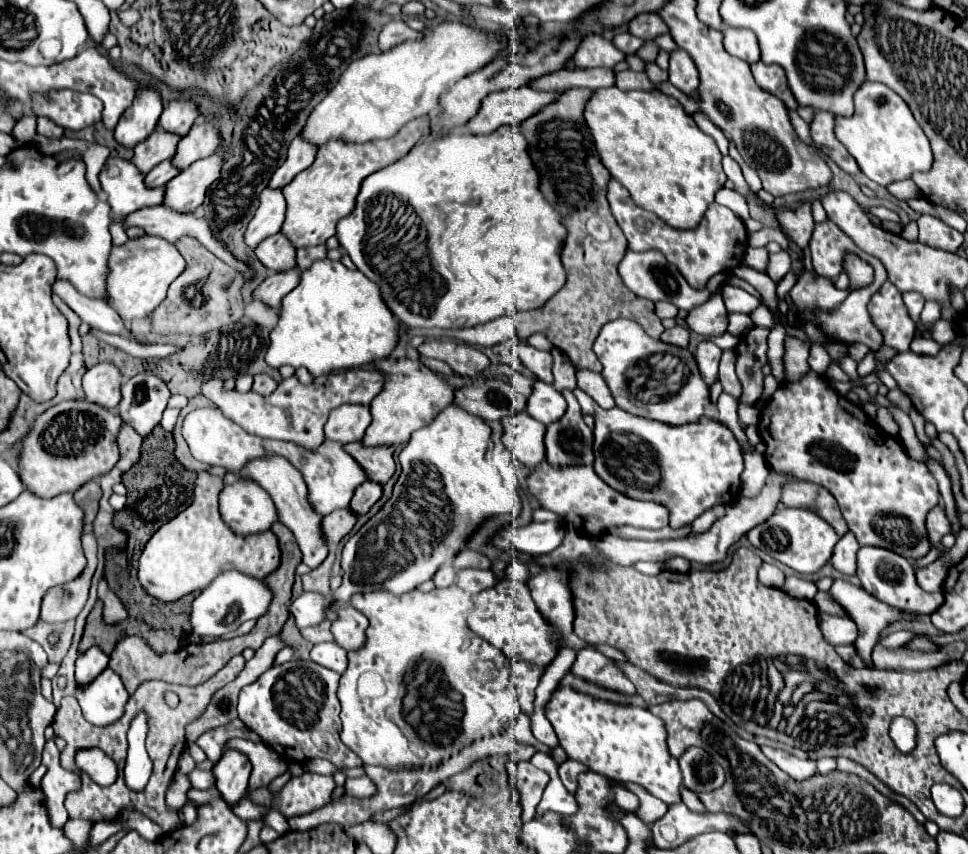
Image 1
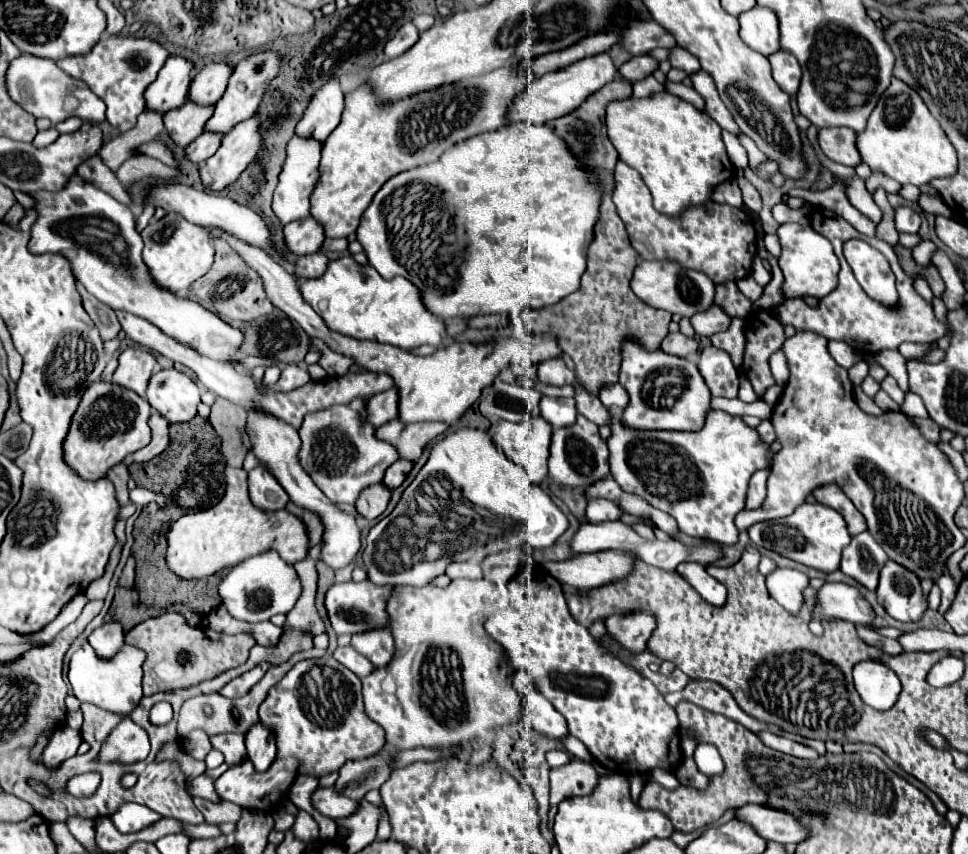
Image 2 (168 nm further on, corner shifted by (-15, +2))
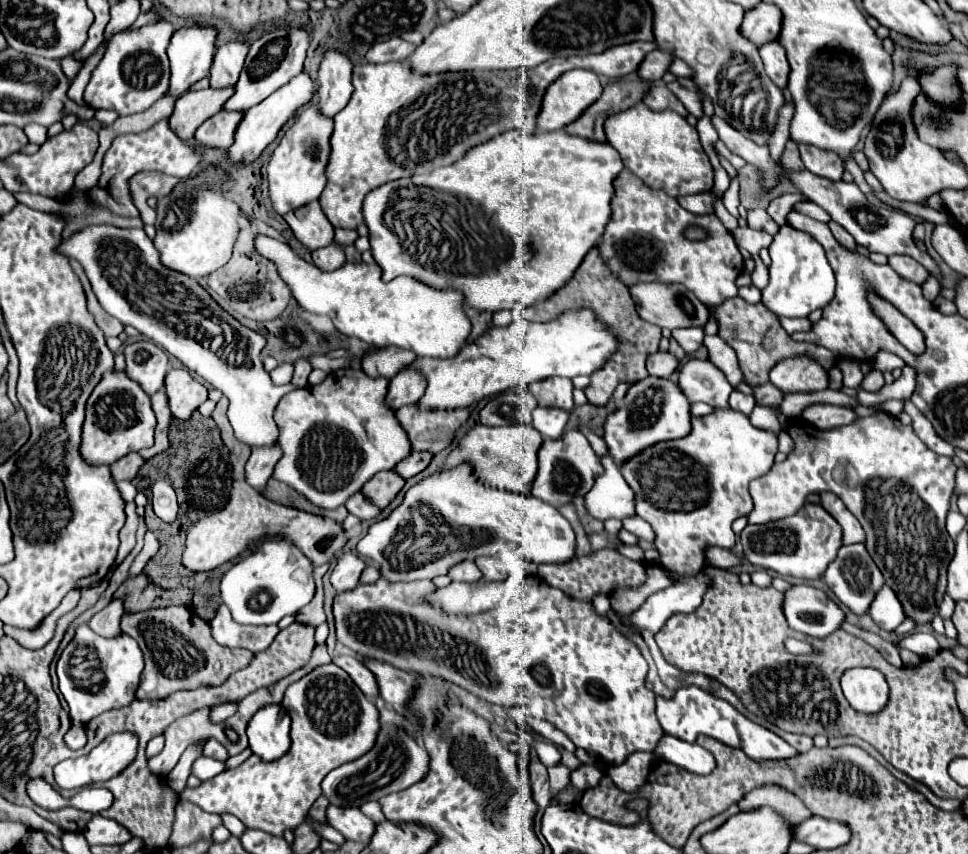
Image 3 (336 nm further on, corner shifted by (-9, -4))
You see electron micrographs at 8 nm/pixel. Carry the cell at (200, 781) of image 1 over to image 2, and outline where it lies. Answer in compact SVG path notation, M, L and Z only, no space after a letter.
M331 654L295 664L261 702L259 722L269 728L277 744L277 760L271 768L257 774L252 762L245 759L215 780L215 790L223 800L251 810L269 812L269 808L285 796L297 774L313 774L319 778L339 770L347 760L363 760L383 748L383 728L363 712L361 680Z

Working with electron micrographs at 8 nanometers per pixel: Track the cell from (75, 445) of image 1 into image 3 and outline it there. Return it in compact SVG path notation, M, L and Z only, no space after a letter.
M109 370L89 396L81 454L85 454L85 460L93 464L113 464L131 450L139 452L141 448L153 446L155 424L157 420L151 408L151 398L141 384L131 380L125 370Z

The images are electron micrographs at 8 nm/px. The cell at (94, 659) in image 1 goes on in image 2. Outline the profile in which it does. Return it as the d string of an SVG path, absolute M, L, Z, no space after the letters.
M107 622L101 624L91 636L89 636L89 644L93 646L95 654L103 660L111 660L121 648L123 648L123 630L119 626L119 622Z

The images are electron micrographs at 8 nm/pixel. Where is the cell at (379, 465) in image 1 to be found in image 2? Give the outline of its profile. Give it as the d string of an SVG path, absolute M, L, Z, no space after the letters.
M391 420L385 426L375 430L375 436L387 444L391 444L401 460L417 462L425 444L433 438L447 432L449 426L439 422L423 422L423 424L399 424L399 420Z

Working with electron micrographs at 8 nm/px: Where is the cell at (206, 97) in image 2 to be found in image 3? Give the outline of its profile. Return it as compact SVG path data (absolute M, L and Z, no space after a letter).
M227 42L219 46L211 66L211 88L233 86L239 78L239 72L243 70L247 52L249 52L247 42Z

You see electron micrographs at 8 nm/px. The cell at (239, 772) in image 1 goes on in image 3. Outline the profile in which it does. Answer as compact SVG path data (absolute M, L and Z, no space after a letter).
M267 704L247 726L249 748L261 760L271 762L291 746L291 718L281 704Z

